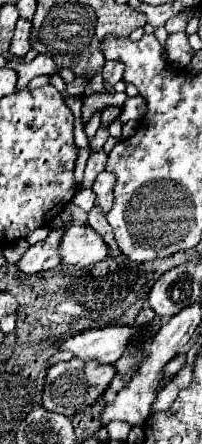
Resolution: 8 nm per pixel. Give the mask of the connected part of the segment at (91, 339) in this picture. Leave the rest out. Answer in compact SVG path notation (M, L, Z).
M104 327L104 329L88 329L60 343L60 351L72 351L74 357L82 361L98 361L98 363L114 363L122 357L126 345L136 337L136 329L132 327Z

